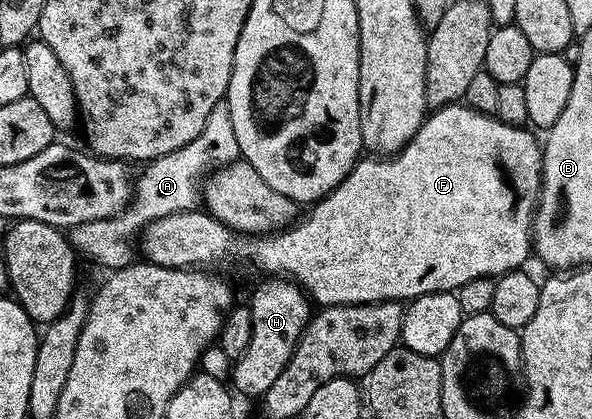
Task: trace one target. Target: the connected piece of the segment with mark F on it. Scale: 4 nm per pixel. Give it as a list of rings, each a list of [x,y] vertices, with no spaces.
[[[456,102],[448,104],[445,107],[440,107],[433,110],[431,114],[425,118],[422,126],[414,133],[414,137],[409,141],[401,151],[397,151],[396,154],[387,157],[364,157],[356,162],[352,166],[352,172],[344,178],[337,187],[334,188],[331,193],[324,196],[322,199],[317,199],[315,203],[311,204],[307,208],[308,211],[299,216],[296,222],[290,227],[285,227],[284,230],[275,232],[270,235],[240,235],[238,238],[237,232],[231,231],[226,225],[222,225],[222,221],[218,221],[214,216],[208,214],[207,210],[195,209],[192,211],[174,212],[169,216],[162,217],[160,220],[156,220],[144,228],[142,232],[142,243],[144,239],[144,255],[143,258],[147,262],[158,265],[159,267],[187,267],[189,269],[204,269],[209,265],[208,263],[224,263],[227,259],[232,259],[239,253],[246,262],[252,267],[257,267],[260,271],[265,271],[263,274],[268,277],[287,277],[300,287],[303,287],[309,300],[313,304],[319,305],[321,308],[325,307],[341,307],[342,305],[358,305],[359,303],[390,303],[393,301],[411,301],[419,297],[419,295],[429,295],[430,293],[438,293],[439,291],[455,292],[457,287],[466,285],[466,281],[474,281],[478,277],[499,277],[505,275],[508,271],[514,271],[525,266],[524,262],[527,261],[528,255],[530,259],[530,252],[532,251],[532,218],[536,215],[536,200],[540,198],[540,178],[542,177],[542,169],[544,168],[544,153],[542,150],[541,140],[535,139],[531,135],[533,132],[529,130],[527,126],[515,127],[514,125],[506,125],[501,119],[496,118],[495,114],[487,115],[484,112],[478,112],[474,108],[465,105],[463,102]]]

